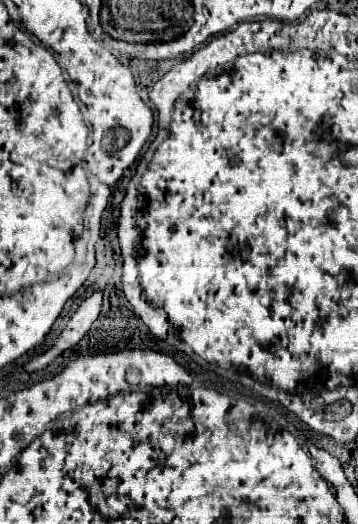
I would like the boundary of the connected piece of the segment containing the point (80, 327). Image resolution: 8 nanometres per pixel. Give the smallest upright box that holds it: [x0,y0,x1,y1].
[24,291,102,373]

